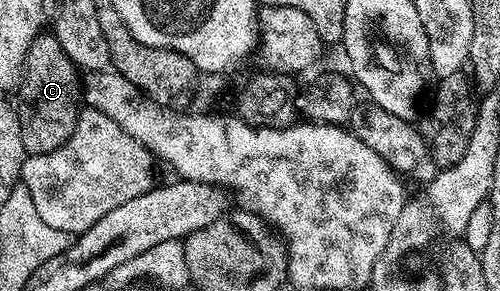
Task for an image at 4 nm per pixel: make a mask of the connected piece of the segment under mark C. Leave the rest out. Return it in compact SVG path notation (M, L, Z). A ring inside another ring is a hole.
M39 32L28 48L26 59L22 61L22 76L16 87L16 109L20 120L20 140L27 155L51 154L68 141L76 128L80 113L80 71L64 48L60 48L60 40L56 40L53 32Z

